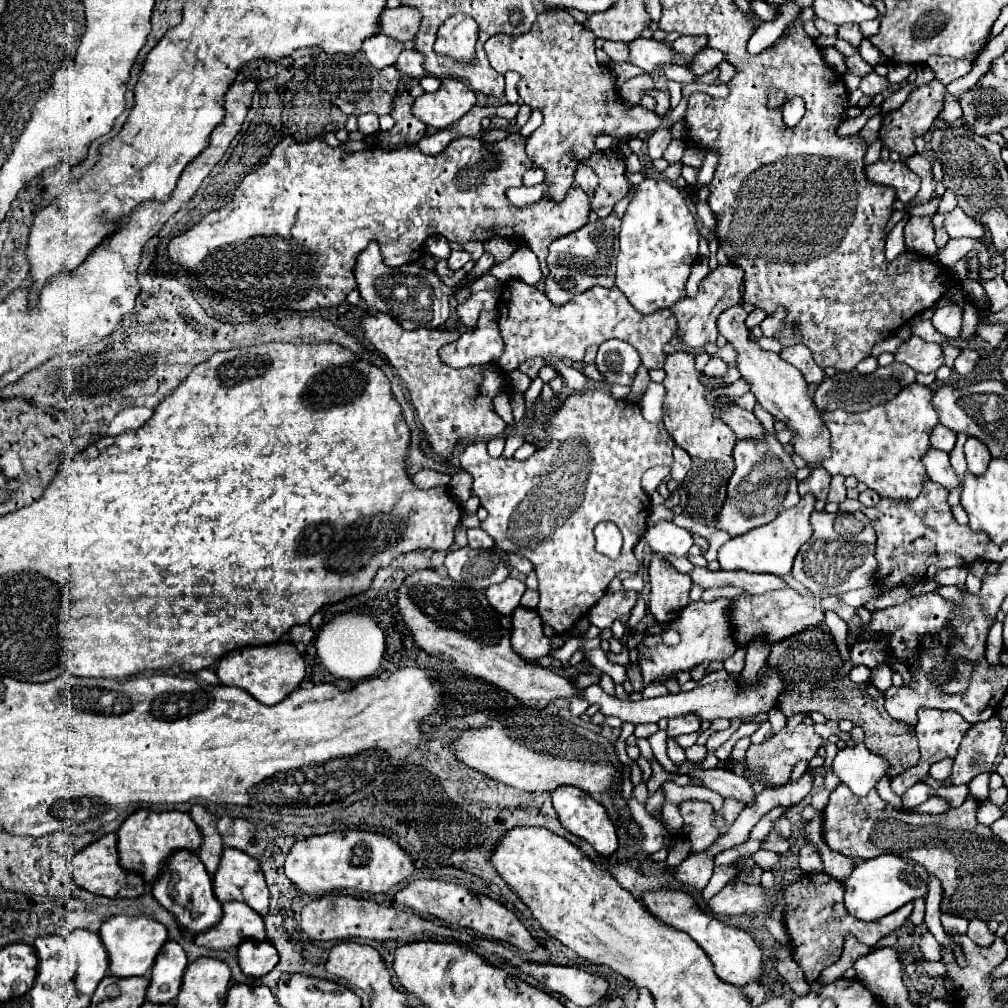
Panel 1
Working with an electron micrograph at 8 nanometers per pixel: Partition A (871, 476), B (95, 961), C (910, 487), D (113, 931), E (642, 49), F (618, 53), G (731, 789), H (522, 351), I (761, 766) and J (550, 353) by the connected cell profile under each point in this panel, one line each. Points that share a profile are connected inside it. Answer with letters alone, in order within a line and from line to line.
A C
B
D
E
F
G
H J
I

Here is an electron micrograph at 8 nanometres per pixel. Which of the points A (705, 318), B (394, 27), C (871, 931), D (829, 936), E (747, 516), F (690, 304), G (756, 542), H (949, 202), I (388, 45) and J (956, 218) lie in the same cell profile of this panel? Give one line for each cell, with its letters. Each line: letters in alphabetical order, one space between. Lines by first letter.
A F
B
C D
E
G
H
I
J

